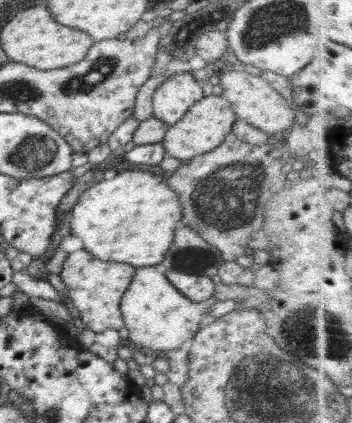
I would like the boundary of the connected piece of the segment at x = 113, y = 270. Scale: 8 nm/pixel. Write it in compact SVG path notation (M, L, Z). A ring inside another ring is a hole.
M78 250L68 254L60 272L60 278L68 289L68 298L78 309L81 320L86 327L95 333L104 332L107 329L120 330L125 327L120 310L121 298L128 290L134 272L137 267L118 262L103 262L88 253Z

